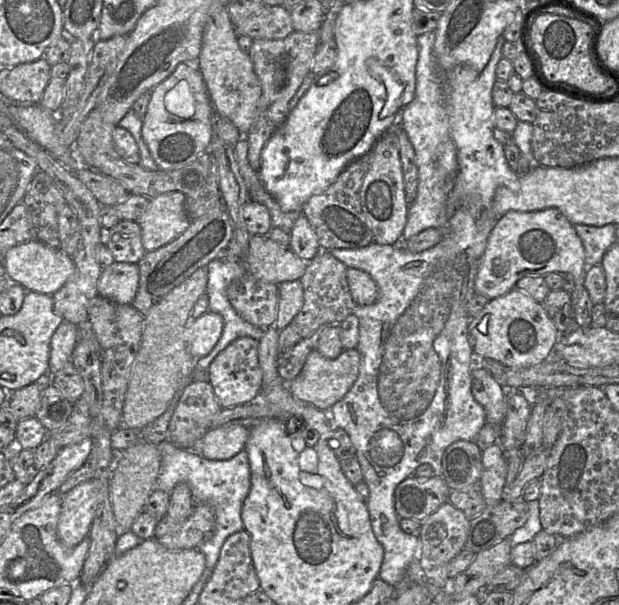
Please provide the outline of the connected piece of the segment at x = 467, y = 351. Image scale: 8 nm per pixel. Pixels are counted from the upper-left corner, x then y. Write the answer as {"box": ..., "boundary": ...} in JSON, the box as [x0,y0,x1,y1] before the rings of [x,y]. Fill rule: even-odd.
{"box":[329,31,520,586],"boundary":[[[435,31],[417,37],[415,97],[403,108],[396,123],[413,145],[418,168],[417,196],[409,205],[402,238],[393,245],[372,243],[363,248],[329,251],[348,268],[368,273],[379,291],[378,299],[373,304],[354,306],[353,313],[359,319],[356,347],[360,355],[358,376],[346,395],[330,408],[329,415],[335,427],[347,432],[355,448],[363,481],[369,489],[366,505],[372,530],[384,549],[378,578],[392,586],[405,578],[409,566],[417,560],[419,550],[418,534],[405,533],[400,527],[394,500],[397,485],[414,476],[416,468],[424,463],[431,465],[433,476],[442,476],[442,457],[446,448],[458,440],[475,441],[486,423],[485,410],[471,390],[474,352],[469,342],[468,325],[471,317],[467,305],[475,294],[475,278],[488,237],[499,220],[492,209],[494,194],[501,186],[513,191],[520,189],[520,178],[508,166],[504,145],[494,137],[497,106],[493,102],[492,90],[497,81],[497,65],[503,58],[505,38],[501,35],[497,39],[482,71],[458,65],[446,72],[438,67],[434,54],[435,39]],[[428,228],[443,231],[441,241],[422,252],[407,251],[405,240]]]}

